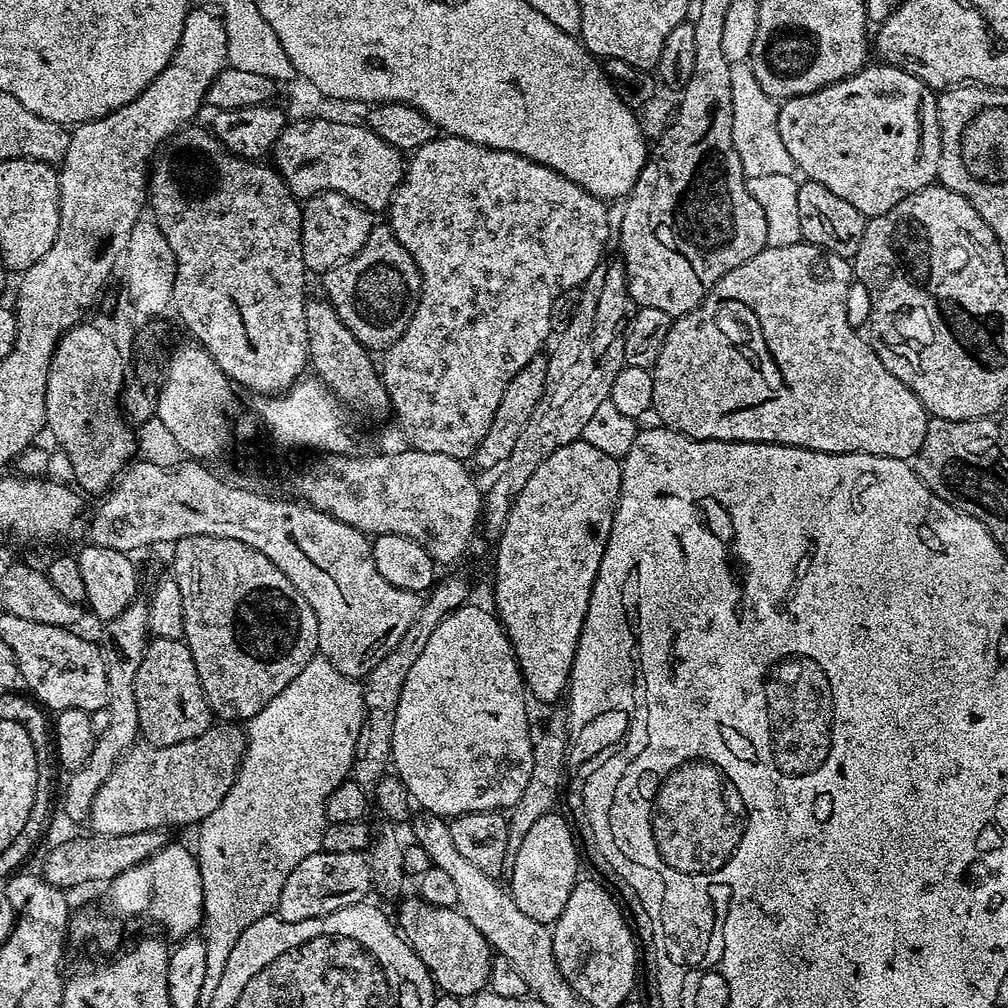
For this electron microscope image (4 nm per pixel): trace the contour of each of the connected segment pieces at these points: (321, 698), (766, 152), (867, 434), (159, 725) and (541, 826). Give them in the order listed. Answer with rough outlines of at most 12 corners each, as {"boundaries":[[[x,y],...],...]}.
{"boundaries":[[[317,654],[200,821],[206,978],[321,851],[364,690]],[[749,63],[731,68],[731,136],[746,178],[791,176],[779,107]],[[766,247],[677,316],[695,440],[911,461],[929,414],[848,321],[854,268]],[[149,639],[134,678],[156,748],[214,723],[183,639]],[[553,810],[527,832],[510,891],[546,925],[562,914],[581,860]]]}

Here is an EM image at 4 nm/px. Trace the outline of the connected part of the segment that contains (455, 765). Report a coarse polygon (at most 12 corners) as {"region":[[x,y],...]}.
{"region":[[454,610],[414,662],[392,764],[425,813],[510,810],[532,773],[520,663]]}

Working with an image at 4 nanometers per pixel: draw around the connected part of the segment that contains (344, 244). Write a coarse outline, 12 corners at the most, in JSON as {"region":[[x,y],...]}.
{"region":[[341,192],[302,208],[302,258],[323,274],[368,240],[374,216]]}

